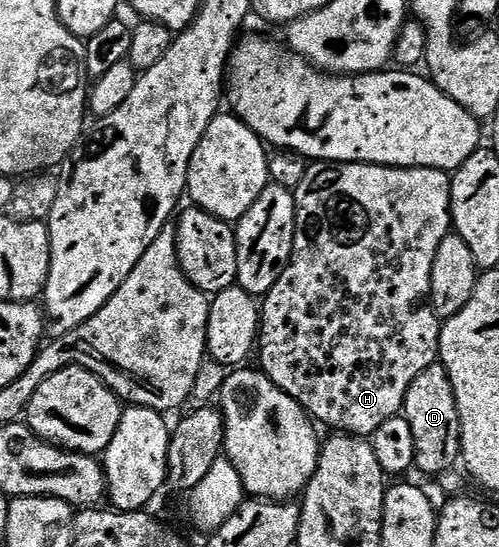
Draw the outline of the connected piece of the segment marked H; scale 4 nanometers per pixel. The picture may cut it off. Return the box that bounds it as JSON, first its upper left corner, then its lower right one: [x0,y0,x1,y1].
[257,162,453,438]

